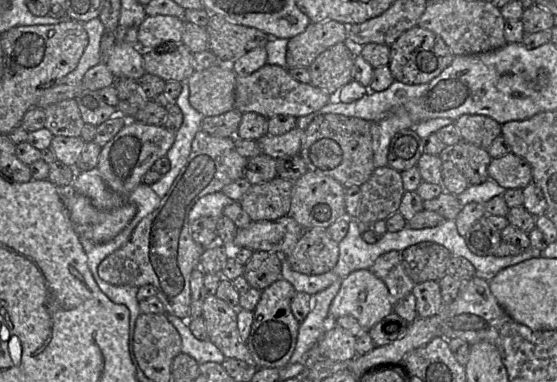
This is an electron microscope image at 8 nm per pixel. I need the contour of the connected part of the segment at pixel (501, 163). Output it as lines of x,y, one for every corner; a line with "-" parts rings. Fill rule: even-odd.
512,152
492,158
487,171
489,179
506,190
523,189
533,182
531,165

